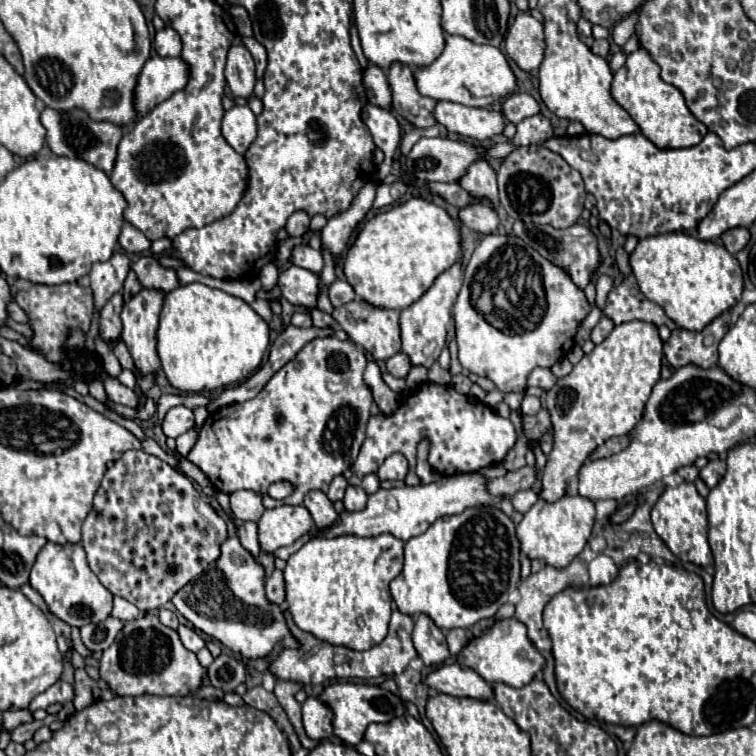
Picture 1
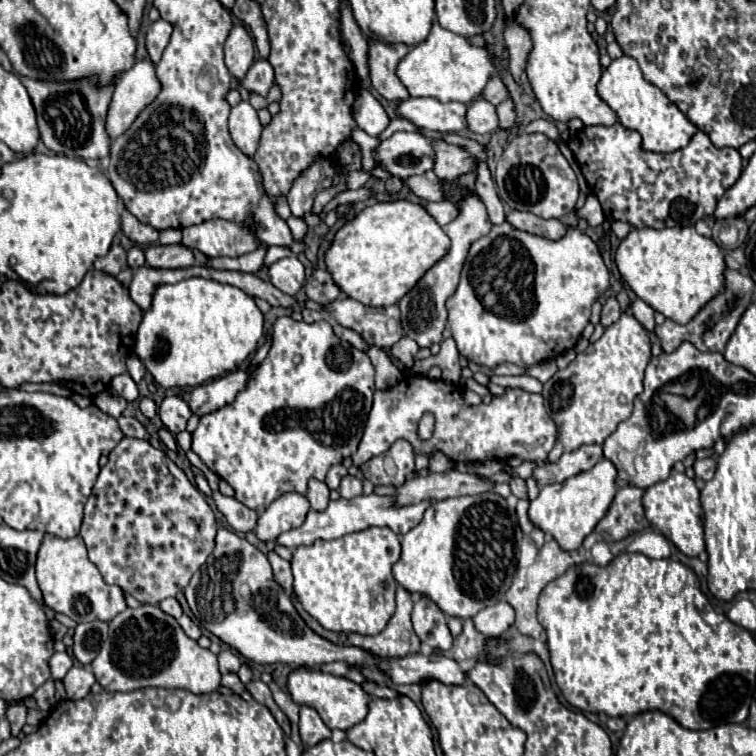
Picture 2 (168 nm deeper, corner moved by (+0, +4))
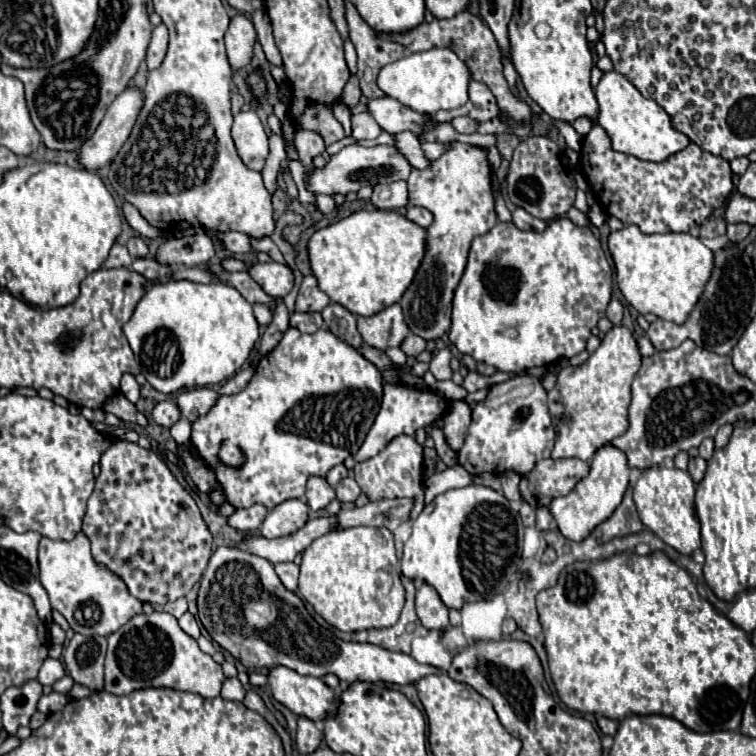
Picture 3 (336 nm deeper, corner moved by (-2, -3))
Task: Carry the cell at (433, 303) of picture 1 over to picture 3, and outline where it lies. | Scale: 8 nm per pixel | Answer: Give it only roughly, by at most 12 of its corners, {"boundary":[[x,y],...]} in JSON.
{"boundary":[[483,148],[407,180],[435,216],[399,302],[425,342],[451,328],[471,242],[497,224]]}

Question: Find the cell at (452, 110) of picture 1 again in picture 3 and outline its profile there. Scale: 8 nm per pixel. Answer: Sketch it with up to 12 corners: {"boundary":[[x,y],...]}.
{"boundary":[[393,98],[371,100],[369,112],[391,134],[439,126]]}

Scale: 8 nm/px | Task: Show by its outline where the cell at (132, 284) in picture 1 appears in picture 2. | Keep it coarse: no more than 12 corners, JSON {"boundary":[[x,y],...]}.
{"boundary":[[133,246],[127,252],[127,265],[145,265],[144,252]]}

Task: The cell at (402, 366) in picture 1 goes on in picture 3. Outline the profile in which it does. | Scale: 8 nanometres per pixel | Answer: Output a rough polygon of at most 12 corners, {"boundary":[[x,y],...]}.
{"boundary":[[415,334],[403,340],[401,350],[417,358],[425,350],[425,340]]}

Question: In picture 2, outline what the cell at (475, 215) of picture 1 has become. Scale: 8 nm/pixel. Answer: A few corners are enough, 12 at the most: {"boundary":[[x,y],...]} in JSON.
{"boundary":[[449,201],[427,203],[425,209],[439,225],[459,213]]}

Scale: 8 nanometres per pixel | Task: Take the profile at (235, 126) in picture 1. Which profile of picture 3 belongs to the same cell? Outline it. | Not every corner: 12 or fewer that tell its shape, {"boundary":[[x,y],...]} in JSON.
{"boundary":[[253,110],[235,116],[231,136],[245,166],[259,172],[269,154]]}

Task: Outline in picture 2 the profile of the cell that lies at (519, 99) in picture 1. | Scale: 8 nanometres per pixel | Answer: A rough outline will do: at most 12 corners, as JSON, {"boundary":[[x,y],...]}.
{"boundary":[[495,75],[487,81],[481,97],[499,105],[509,97],[507,87]]}

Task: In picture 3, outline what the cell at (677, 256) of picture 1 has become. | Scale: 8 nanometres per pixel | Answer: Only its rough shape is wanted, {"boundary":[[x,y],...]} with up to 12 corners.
{"boundary":[[611,232],[617,284],[639,314],[683,324],[713,250],[691,234]]}

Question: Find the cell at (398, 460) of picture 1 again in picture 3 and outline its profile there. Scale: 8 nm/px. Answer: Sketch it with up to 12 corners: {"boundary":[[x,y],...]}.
{"boundary":[[397,436],[355,464],[369,500],[413,496],[423,508],[423,448]]}

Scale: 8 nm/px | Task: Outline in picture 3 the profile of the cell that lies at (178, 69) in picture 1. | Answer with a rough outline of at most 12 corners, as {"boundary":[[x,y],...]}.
{"boundary":[[123,90],[79,150],[87,170],[117,156],[141,112],[143,92]]}

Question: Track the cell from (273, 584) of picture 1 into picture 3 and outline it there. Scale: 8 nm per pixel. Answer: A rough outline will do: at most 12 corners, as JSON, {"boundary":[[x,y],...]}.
{"boundary":[[277,564],[275,572],[283,586],[297,592],[299,566]]}

